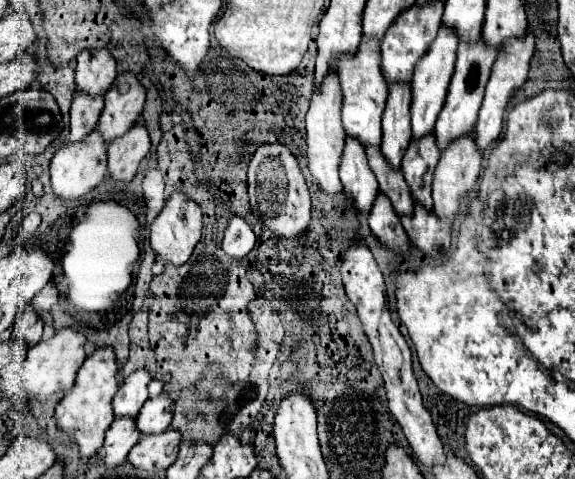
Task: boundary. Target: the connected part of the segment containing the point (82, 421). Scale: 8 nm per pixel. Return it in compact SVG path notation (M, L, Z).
M100 348L92 356L86 358L82 368L78 370L74 388L56 406L58 428L64 434L68 434L70 438L74 438L74 442L80 448L82 458L92 458L102 448L104 434L114 420L114 412L112 412L110 402L112 402L112 396L116 394L116 390L118 390L118 370L116 370L114 350Z

